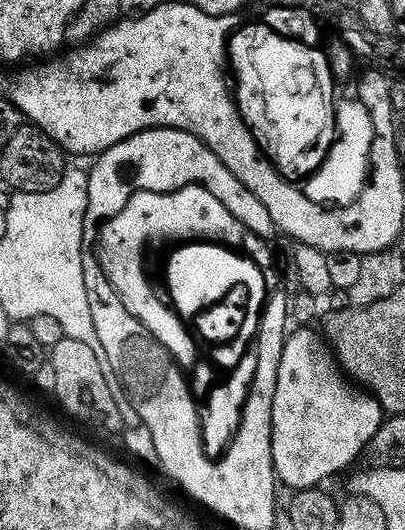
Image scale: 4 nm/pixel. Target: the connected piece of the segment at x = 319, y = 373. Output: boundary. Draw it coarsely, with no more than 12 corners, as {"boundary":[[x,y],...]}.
{"boundary":[[315,332],[290,337],[277,476],[314,488],[370,449],[383,405]]}

